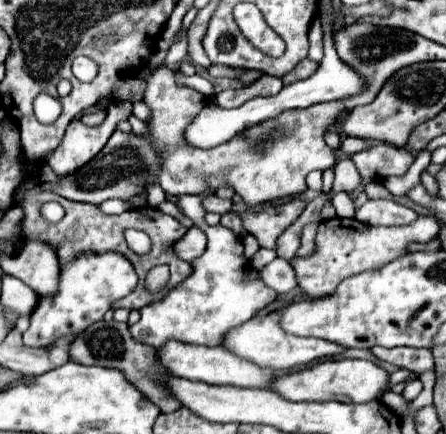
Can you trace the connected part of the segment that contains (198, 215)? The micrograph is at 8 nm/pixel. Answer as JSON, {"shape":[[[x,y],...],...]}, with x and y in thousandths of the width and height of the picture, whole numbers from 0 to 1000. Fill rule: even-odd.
{"shape":[[[457,447],[448,452],[399,452],[399,479],[444,521],[462,535],[466,544],[466,571],[462,581],[439,594],[430,604],[435,613],[435,627],[413,645],[404,650],[399,659],[390,659],[363,691],[354,696],[341,696],[332,705],[323,705],[314,714],[314,737],[305,747],[291,751],[291,765],[296,765],[296,779],[305,779],[309,788],[323,788],[323,793],[336,793],[336,797],[350,797],[359,802],[372,783],[404,783],[404,788],[422,788],[422,793],[453,793],[453,797],[489,797],[498,788],[498,774],[525,756],[525,751],[538,751],[543,742],[561,737],[574,719],[583,719],[592,705],[601,705],[605,696],[619,691],[619,673],[610,664],[601,664],[592,650],[574,645],[574,650],[547,650],[547,622],[556,618],[556,604],[547,594],[547,567],[543,567],[543,553],[516,530],[516,525],[502,525],[498,516],[489,521],[462,521],[457,512],[457,484],[453,484],[453,456]]]}

